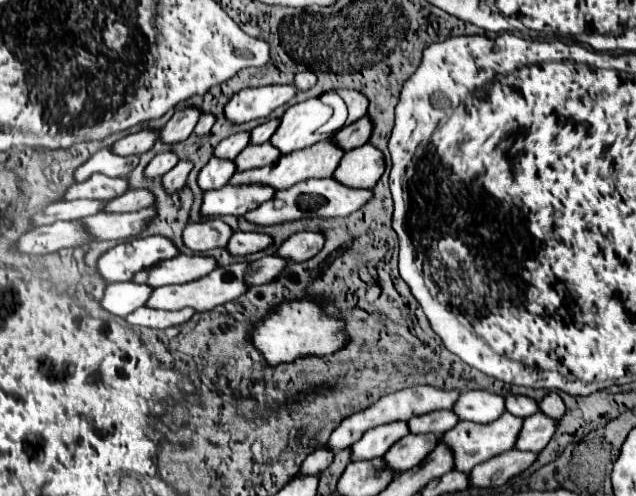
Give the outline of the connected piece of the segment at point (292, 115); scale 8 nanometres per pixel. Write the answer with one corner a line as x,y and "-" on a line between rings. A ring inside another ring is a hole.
306,100
306,102
290,106
284,112
280,126
274,132
274,136
270,138
270,142
282,154
290,154
292,150
312,146
312,144
320,142
322,138
324,138
324,134
310,132
310,100

